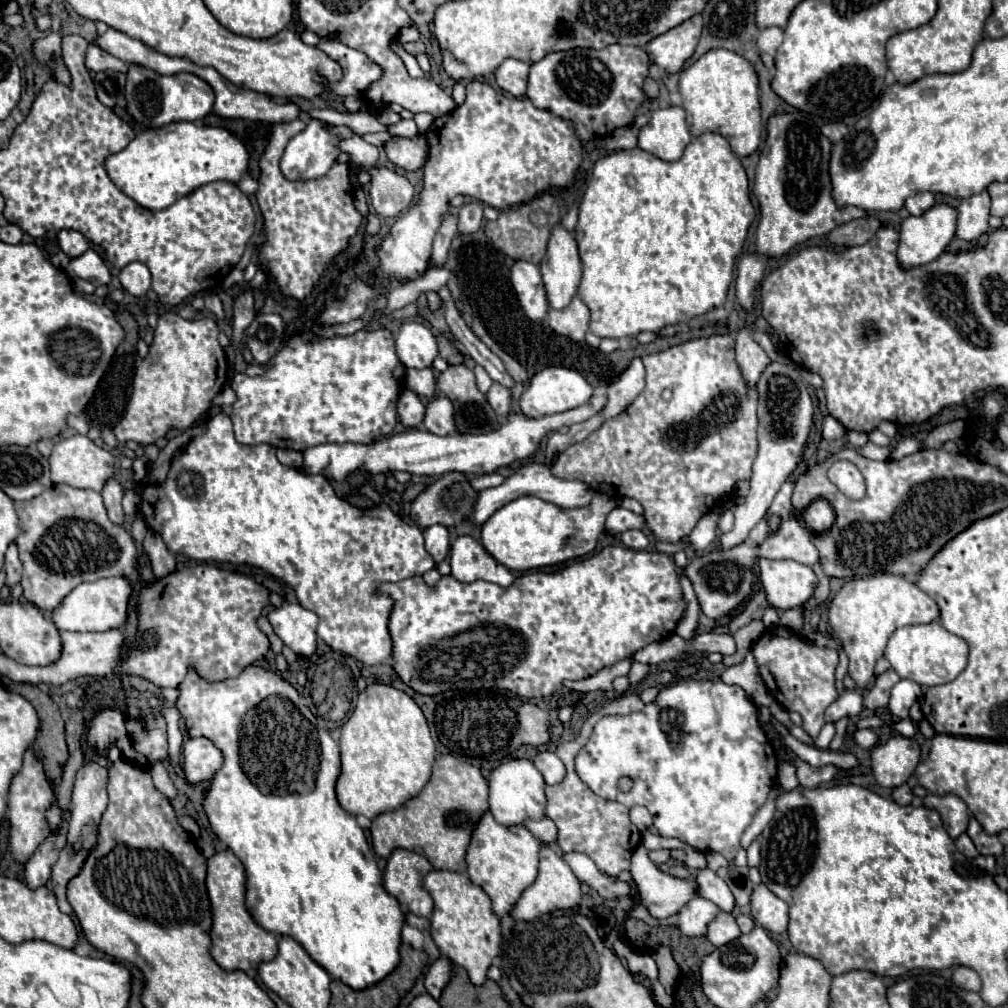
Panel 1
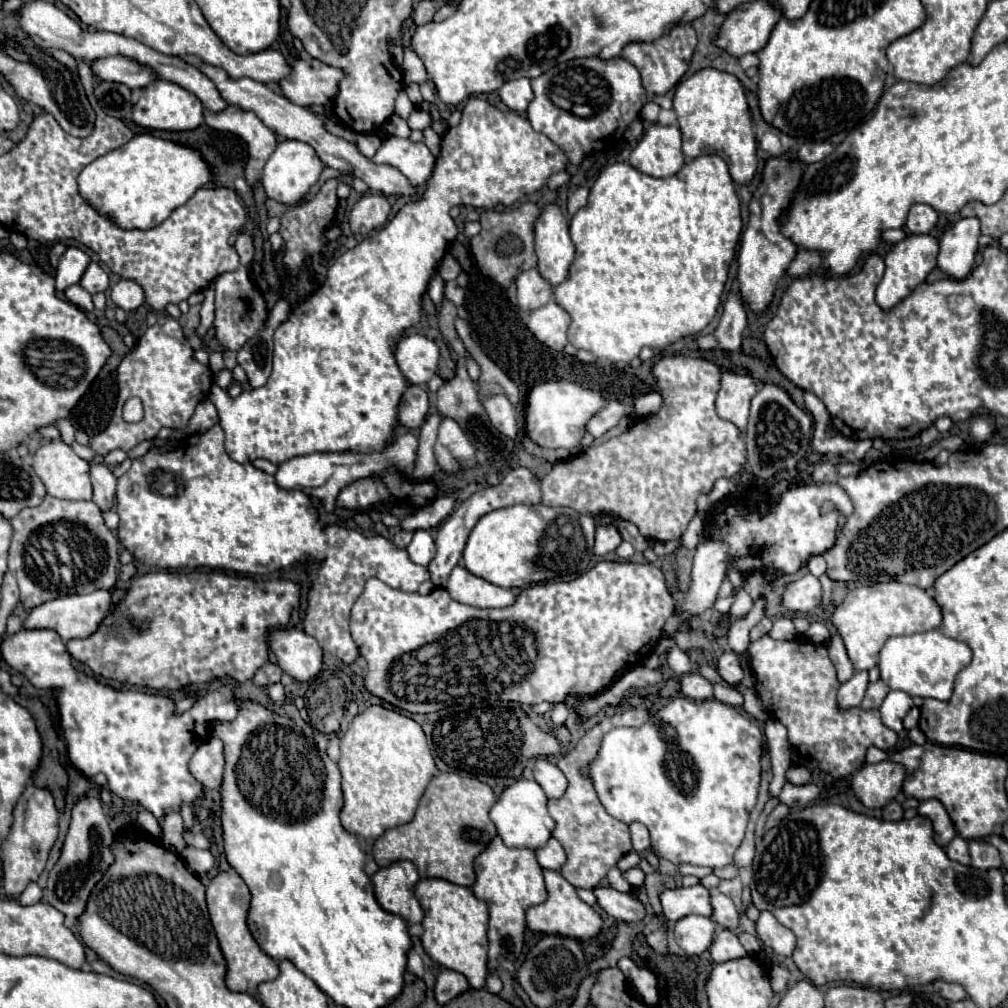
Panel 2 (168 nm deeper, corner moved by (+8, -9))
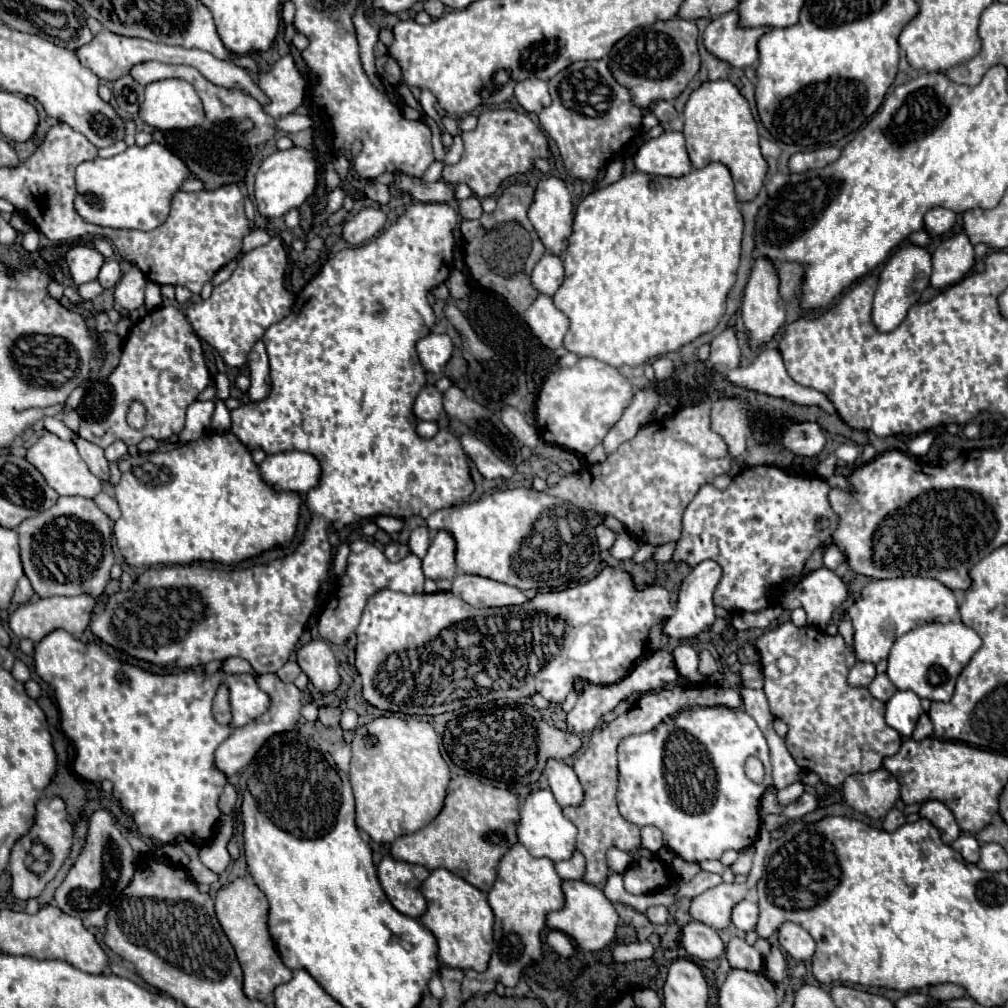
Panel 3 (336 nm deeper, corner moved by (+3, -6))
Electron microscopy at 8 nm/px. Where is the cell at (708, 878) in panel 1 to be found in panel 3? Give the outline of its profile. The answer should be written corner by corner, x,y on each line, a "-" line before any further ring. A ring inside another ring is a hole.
740,900
734,908
732,908
732,924
738,930
752,930
758,922
758,904
750,902
750,900

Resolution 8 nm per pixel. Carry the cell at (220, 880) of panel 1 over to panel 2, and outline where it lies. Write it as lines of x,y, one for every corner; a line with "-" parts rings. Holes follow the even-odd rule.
221,871
209,885
207,885
207,907
209,917
215,929
215,935
219,939
219,945
227,959
227,987
235,993
249,993
257,995
257,985
265,981
273,981
279,975
279,965
275,959
265,955
257,941
253,939
249,927
247,927
247,911
251,903
251,893
245,885
245,881
233,871

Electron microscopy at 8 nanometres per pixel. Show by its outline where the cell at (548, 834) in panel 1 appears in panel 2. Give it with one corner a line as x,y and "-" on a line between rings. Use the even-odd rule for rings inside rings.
549,839
549,843
541,849
537,849
535,853
537,853
537,861
543,869
559,871
565,865
565,851
557,839

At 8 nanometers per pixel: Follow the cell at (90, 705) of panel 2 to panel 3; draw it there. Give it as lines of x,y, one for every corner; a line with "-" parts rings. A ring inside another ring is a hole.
54,630
34,646
34,668
56,692
62,730
76,746
76,774
90,782
110,780
114,784
114,798
132,814
140,834
160,842
174,842
178,834
186,834
198,846
214,836
214,826
220,816
218,796
226,786
226,776
212,766
214,750
232,734
232,730
262,716
270,706
270,698
258,688
252,674
216,672
212,676
198,676
194,670
188,670
190,674
150,674
138,666
112,660
94,642
84,644
66,630
-
214,684
216,692
222,684
230,690
230,724
218,724
212,716

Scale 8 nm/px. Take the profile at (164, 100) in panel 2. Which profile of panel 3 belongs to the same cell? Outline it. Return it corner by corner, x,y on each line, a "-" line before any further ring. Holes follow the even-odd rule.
158,80
154,84
146,86
146,98
140,104
140,112
138,112
140,120
144,120
146,124
150,124
152,128
158,130
186,130
186,128
194,128
198,124
204,122
204,108
202,108
202,100
196,94
194,86
186,80

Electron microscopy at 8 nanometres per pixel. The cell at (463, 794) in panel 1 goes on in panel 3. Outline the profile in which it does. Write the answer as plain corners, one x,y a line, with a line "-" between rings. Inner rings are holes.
454,776
440,814
414,834
400,836
390,844
390,856
410,864
422,864
428,870
446,868
478,890
488,892
496,880
496,864
512,844
516,844
514,820
518,818
518,800
508,790
482,784
470,776

